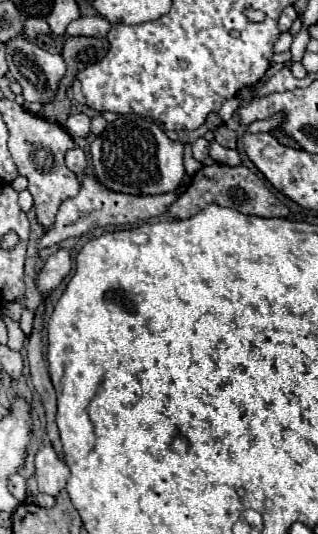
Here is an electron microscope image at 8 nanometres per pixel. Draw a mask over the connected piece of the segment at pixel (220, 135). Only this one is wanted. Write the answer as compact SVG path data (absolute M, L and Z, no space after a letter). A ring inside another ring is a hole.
M219 127L219 129L215 131L215 141L217 141L219 145L227 147L227 149L235 149L237 137L235 137L235 133L233 133L231 129L227 129L227 127Z

